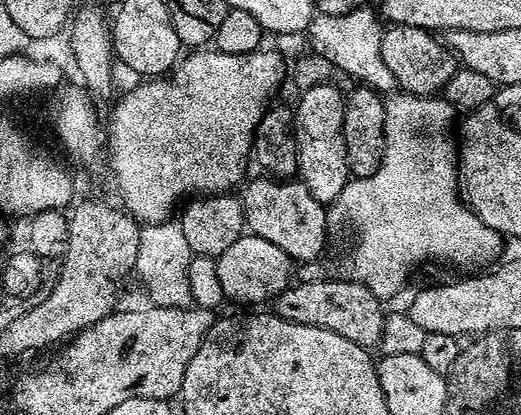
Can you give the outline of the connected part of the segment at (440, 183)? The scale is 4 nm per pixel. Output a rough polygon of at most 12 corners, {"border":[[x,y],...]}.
{"border":[[396,91],[382,163],[334,203],[337,278],[387,299],[423,261],[488,267],[453,105]]}

